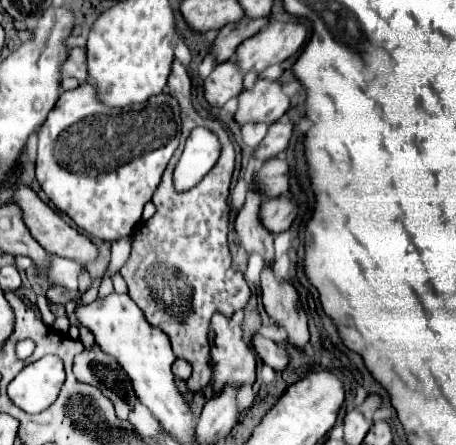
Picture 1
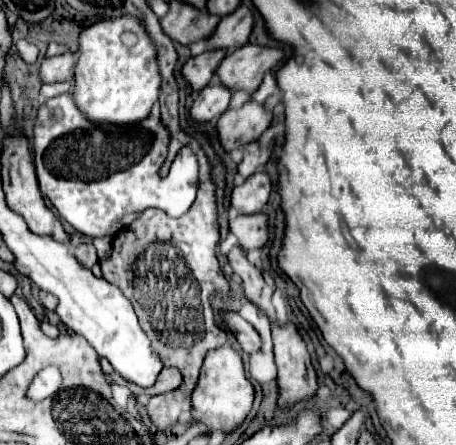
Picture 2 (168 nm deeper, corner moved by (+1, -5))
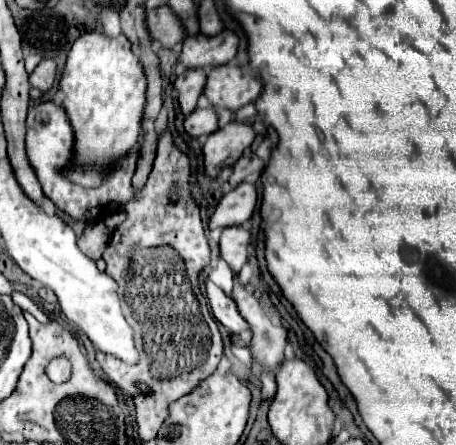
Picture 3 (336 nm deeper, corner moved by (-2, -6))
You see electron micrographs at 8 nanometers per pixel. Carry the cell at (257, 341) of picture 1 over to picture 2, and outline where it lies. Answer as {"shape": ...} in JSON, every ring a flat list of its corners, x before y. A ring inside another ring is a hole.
{"shape":[[233,312,223,314,223,318,227,322,227,328,235,334,235,338,241,344,245,354,255,354,261,350,261,336,247,320,243,320,239,314,233,314]]}

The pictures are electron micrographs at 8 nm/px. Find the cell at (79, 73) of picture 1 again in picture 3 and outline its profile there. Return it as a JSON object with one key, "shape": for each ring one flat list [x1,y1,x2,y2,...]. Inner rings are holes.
{"shape":[[44,59,40,61,40,65,32,71,30,75,30,85,40,89,40,91,48,91,54,81,56,81,56,61,54,59]]}

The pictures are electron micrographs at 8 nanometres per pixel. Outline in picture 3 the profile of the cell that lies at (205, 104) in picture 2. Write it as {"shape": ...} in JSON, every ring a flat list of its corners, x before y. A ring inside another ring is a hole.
{"shape":[[208,107,208,109,196,109,184,121,184,131,190,137,210,135,216,129,218,129,218,117,216,117,216,111,212,107]]}

